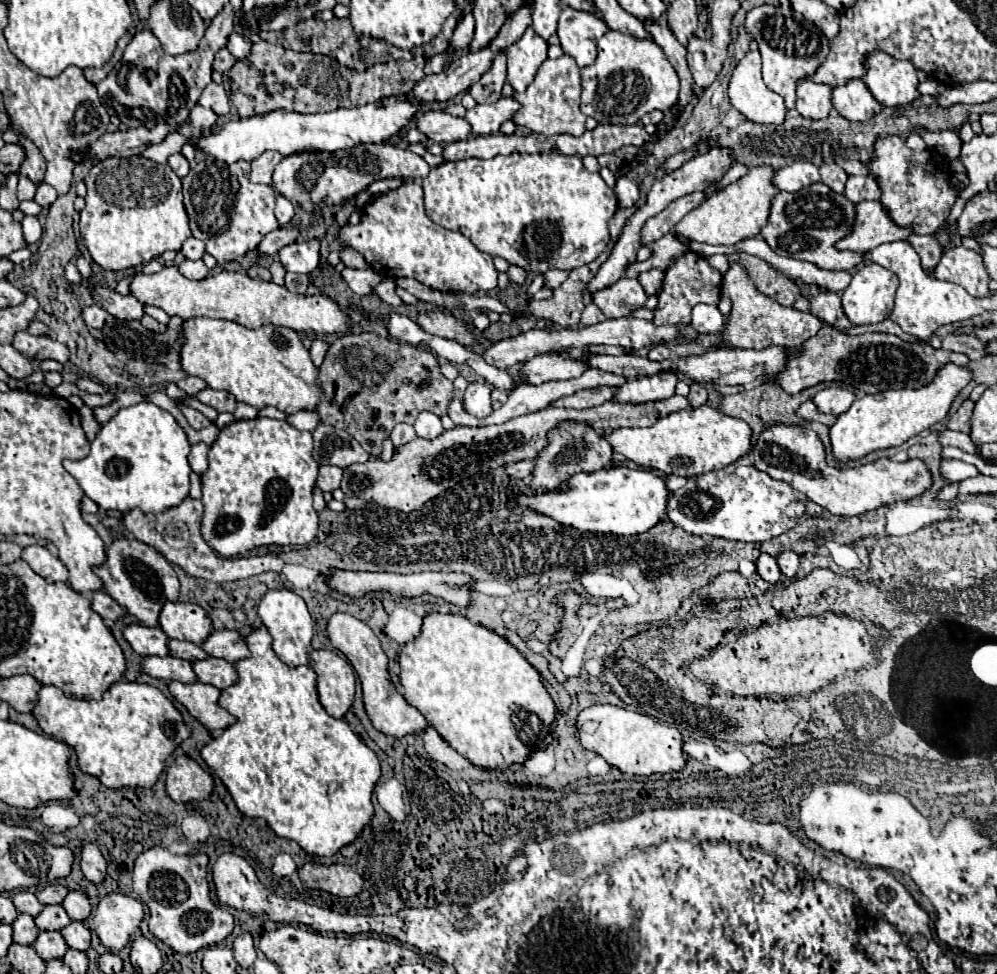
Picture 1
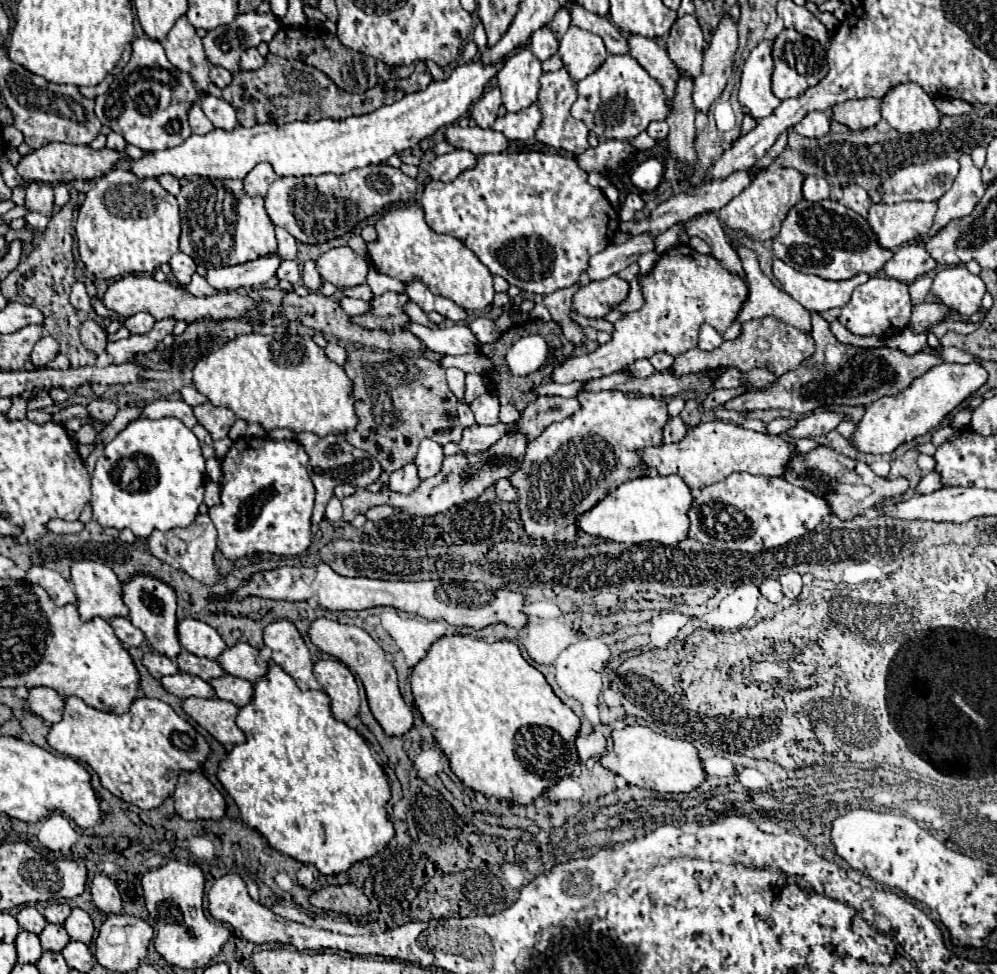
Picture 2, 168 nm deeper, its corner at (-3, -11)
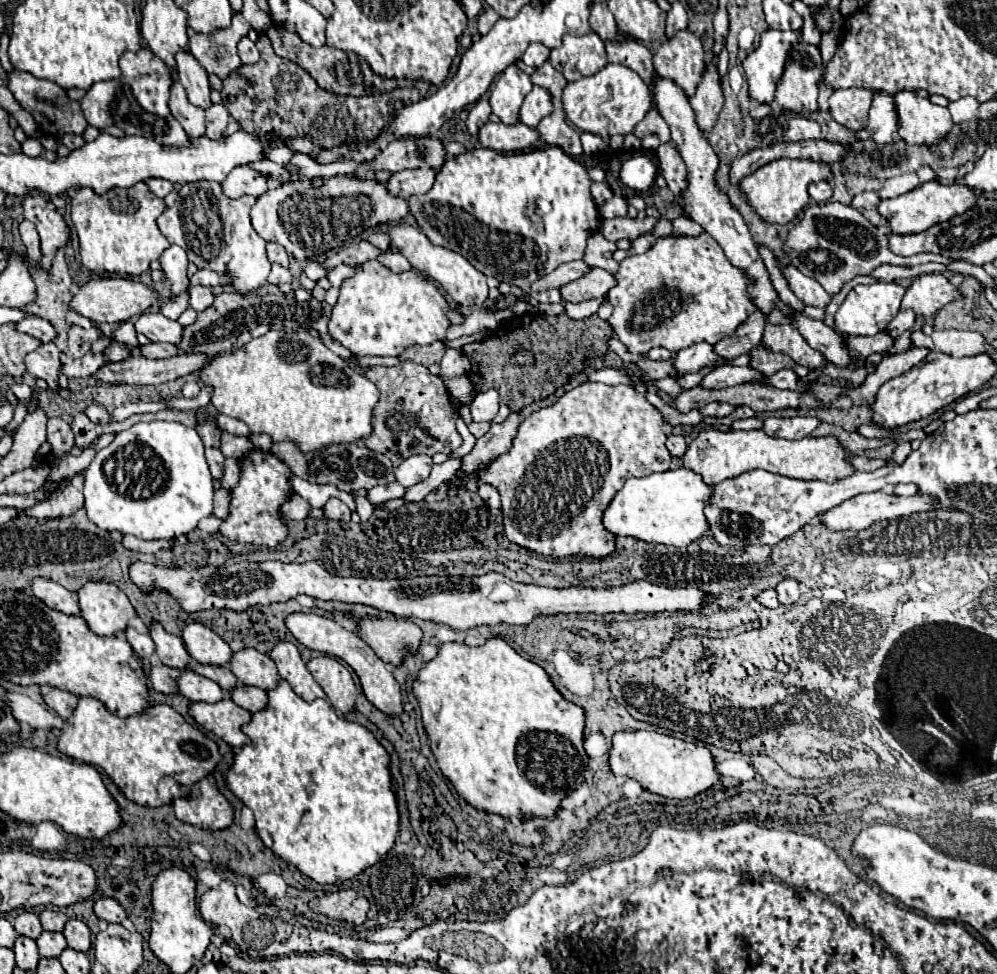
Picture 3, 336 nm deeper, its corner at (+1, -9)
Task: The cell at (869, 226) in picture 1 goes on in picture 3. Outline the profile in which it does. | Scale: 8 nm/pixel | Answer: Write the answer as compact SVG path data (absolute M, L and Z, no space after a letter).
M930 181L930 183L924 183L916 189L912 189L910 193L896 197L896 199L880 201L878 213L888 221L892 233L908 235L908 233L922 233L936 223L948 221L950 217L960 215L966 209L974 207L974 203L976 203L976 191L974 189L960 187L960 185L940 185L936 181Z

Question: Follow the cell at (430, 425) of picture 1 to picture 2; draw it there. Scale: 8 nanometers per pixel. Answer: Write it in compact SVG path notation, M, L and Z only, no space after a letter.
M424 439L416 455L416 469L418 469L420 481L436 475L442 467L442 461L444 461L442 447L438 443L432 443L432 439Z

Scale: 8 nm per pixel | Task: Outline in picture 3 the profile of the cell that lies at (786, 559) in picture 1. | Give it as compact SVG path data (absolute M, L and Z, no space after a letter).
M784 579L776 585L776 591L778 591L778 601L782 605L792 605L798 601L800 597L800 587L798 587L798 581L794 579Z

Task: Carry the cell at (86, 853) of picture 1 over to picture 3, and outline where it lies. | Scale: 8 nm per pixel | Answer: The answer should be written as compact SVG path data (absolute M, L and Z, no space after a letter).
M98 897L94 903L94 913L98 915L98 919L108 923L122 923L126 919L122 905L112 897Z

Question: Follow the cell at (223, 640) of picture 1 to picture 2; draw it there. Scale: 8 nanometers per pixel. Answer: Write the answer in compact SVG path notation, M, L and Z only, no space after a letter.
M236 643L228 647L220 657L218 663L224 667L226 673L246 679L250 683L258 683L268 673L268 661L264 661L258 649L250 647L248 643Z

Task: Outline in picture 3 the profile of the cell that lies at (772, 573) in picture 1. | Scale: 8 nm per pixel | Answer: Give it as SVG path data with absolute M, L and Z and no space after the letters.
M766 589L766 591L762 591L756 599L758 599L764 607L778 607L778 605L780 605L780 601L778 601L774 589Z

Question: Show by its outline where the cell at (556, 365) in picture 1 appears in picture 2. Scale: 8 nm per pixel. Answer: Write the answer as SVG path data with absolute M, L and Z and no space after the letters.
M676 245L662 253L650 273L636 275L642 287L644 305L634 313L624 313L622 319L614 321L612 341L600 345L594 353L582 357L568 357L556 371L552 381L590 381L604 375L624 371L636 359L648 359L654 353L666 351L672 357L694 349L702 323L714 327L720 335L734 323L742 303L748 297L748 287L742 277L722 267L714 255L702 255L688 245Z

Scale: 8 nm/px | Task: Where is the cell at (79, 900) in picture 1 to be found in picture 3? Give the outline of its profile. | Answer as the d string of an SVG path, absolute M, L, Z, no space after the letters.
M70 919L64 927L64 937L68 941L68 947L86 953L90 949L90 929L86 923L78 919Z

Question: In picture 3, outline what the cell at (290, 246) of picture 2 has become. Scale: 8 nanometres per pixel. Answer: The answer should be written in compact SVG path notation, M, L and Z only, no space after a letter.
M270 241L268 247L266 247L266 251L268 251L270 263L280 263L280 265L288 267L290 257L288 257L288 251L286 251L282 245L276 245L276 241Z

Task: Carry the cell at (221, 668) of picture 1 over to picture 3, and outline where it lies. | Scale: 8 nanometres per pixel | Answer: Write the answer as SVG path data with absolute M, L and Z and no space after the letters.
M236 685L232 691L230 691L230 699L244 707L246 711L250 713L256 713L260 709L266 707L266 691L264 689L258 689L258 687L248 687L248 685Z

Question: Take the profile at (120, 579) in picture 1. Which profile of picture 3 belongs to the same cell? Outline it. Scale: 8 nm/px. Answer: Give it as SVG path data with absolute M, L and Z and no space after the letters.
M154 621L150 625L150 637L154 639L156 643L156 653L160 657L160 661L168 667L174 667L174 669L184 669L190 661L190 655L188 651L184 649L184 641L182 637L178 635L172 635L168 633L158 621Z

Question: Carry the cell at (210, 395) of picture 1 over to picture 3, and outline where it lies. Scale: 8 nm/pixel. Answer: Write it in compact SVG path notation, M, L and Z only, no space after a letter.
M206 411L196 413L196 431L206 447L220 447L222 431L220 431L214 415L210 415Z

